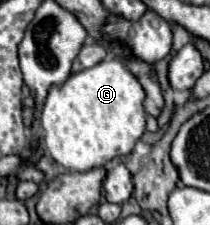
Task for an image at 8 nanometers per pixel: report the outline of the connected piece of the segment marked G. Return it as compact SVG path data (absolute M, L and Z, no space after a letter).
M116 57L72 73L62 85L54 85L44 101L40 121L46 131L48 155L64 169L78 173L128 155L146 131L144 99L146 91L138 77Z

